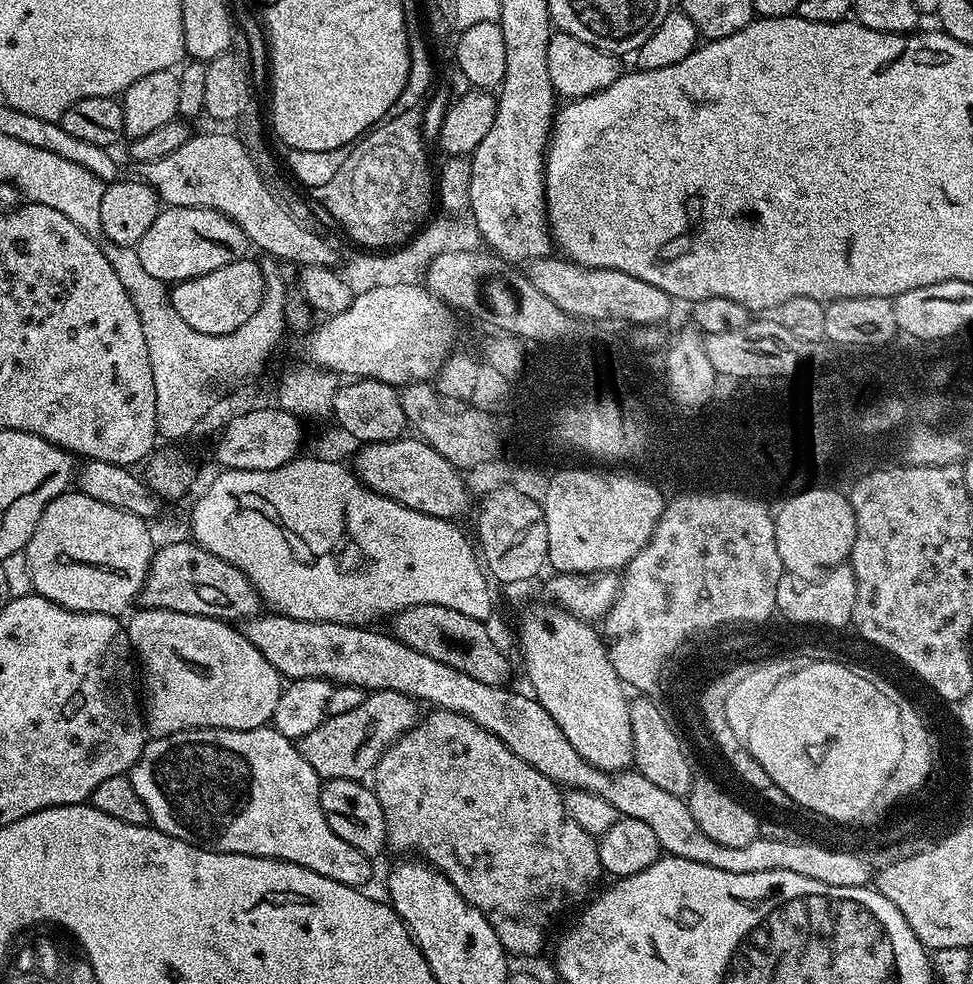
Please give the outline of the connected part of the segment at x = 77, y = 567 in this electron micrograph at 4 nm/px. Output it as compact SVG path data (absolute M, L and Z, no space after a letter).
M78 490L63 492L46 506L46 510L42 510L42 518L38 518L38 526L34 526L34 534L30 534L30 542L23 551L30 562L33 593L71 612L115 617L119 617L120 612L127 613L137 603L140 587L152 565L154 543L148 527L149 521L138 514L118 510L118 506L106 506L106 502L98 502L98 498L90 498Z

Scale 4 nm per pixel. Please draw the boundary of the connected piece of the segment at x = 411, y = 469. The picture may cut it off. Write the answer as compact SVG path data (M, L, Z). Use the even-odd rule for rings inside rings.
M419 438L387 440L364 444L356 456L354 471L367 488L422 514L455 521L468 508L468 488L461 469L456 468L438 450Z

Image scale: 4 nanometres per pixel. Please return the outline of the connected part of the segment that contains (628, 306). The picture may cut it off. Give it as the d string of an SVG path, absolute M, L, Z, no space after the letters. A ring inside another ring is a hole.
M545 258L531 261L527 265L526 278L550 298L550 302L562 306L568 314L581 316L584 320L597 322L621 322L629 320L629 325L665 323L664 319L672 312L674 301L666 294L666 290L658 290L658 286L650 286L650 282L642 282L642 278L634 278L630 274L622 274L622 270L613 268L585 268L567 258L552 260Z

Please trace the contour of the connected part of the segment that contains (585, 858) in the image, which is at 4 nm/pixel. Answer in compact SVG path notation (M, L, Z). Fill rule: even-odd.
M442 707L432 711L434 712L430 713L425 720L423 717L403 736L399 736L384 751L382 758L376 764L374 791L382 806L382 814L386 822L387 847L393 848L396 852L404 852L400 854L415 854L419 859L431 864L433 868L437 868L456 887L458 894L466 898L466 902L470 902L479 912L483 912L490 926L494 926L494 934L498 934L505 952L513 957L536 956L543 950L544 943L548 940L548 931L551 930L556 916L570 911L575 904L583 905L597 891L596 883L599 882L600 876L602 877L597 837L591 836L589 832L582 830L582 826L578 826L578 822L574 822L568 807L564 804L564 796L558 785L538 770L534 770L534 766L518 758L518 754L511 752L493 732L488 732L478 722L464 716L461 712L449 712Z

